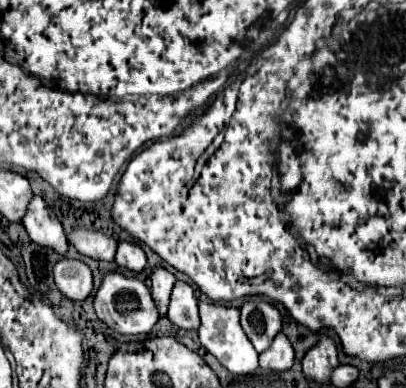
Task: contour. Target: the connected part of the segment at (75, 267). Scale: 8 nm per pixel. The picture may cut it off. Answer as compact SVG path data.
M60 257L54 265L54 281L58 289L72 301L86 299L92 291L92 271L78 259Z

